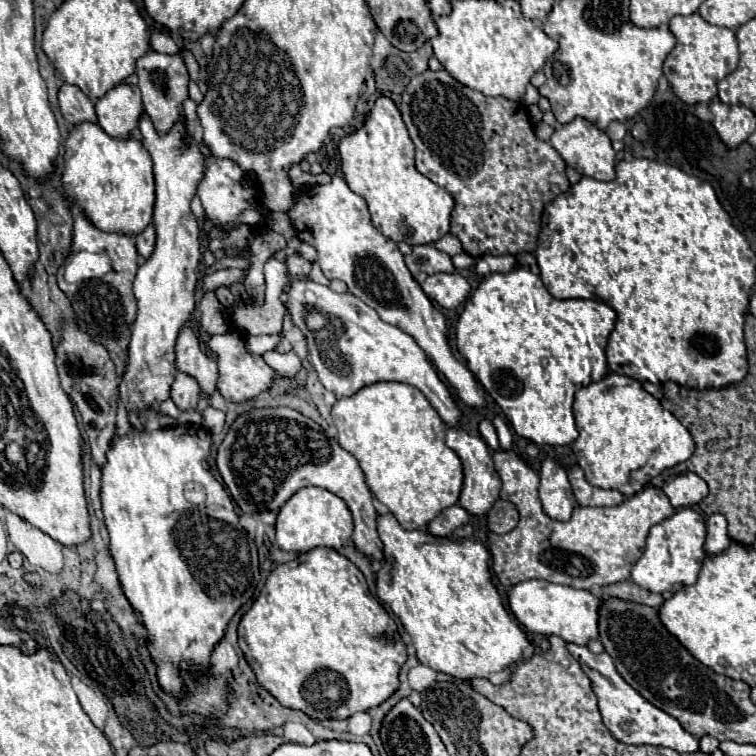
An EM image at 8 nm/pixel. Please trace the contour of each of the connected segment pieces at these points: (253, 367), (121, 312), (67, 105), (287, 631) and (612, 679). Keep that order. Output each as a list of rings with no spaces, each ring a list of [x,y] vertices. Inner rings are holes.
[[[235,324],[225,334],[213,334],[213,336],[209,336],[207,348],[217,356],[217,370],[219,370],[217,390],[221,392],[221,396],[227,402],[239,404],[239,402],[245,402],[245,400],[253,400],[261,392],[267,392],[273,386],[273,382],[279,378],[279,374],[263,360],[263,356],[253,354],[249,350],[247,338],[241,336],[239,326],[235,326]]]
[[[77,214],[73,226],[73,244],[81,244],[81,248],[85,248],[87,252],[105,252],[113,262],[111,272],[107,272],[101,278],[67,282],[63,276],[57,276],[57,284],[69,298],[75,318],[81,322],[83,330],[87,330],[91,336],[99,340],[107,340],[107,338],[119,340],[127,336],[127,332],[135,322],[135,312],[137,312],[137,302],[133,296],[133,278],[137,274],[137,248],[133,238],[123,234],[101,232],[83,214]]]
[[[63,84],[59,90],[59,108],[63,118],[75,126],[75,124],[83,124],[83,122],[97,122],[97,114],[95,114],[95,104],[93,100],[89,100],[77,86],[69,86]]]
[[[313,548],[269,574],[261,596],[241,618],[239,648],[267,692],[283,706],[301,710],[317,720],[349,718],[355,712],[379,706],[397,692],[399,670],[407,660],[395,620],[367,592],[361,570],[349,558],[327,548]]]
[[[567,644],[567,650],[581,664],[583,672],[589,676],[589,680],[593,684],[593,692],[599,700],[599,710],[601,710],[603,722],[619,742],[635,744],[635,746],[637,744],[665,746],[665,748],[673,748],[677,752],[697,752],[699,750],[699,742],[689,732],[685,732],[673,716],[655,708],[651,702],[647,702],[637,690],[633,690],[619,676],[619,672],[615,670],[615,664],[607,652],[593,654],[585,646],[577,646],[577,644]]]

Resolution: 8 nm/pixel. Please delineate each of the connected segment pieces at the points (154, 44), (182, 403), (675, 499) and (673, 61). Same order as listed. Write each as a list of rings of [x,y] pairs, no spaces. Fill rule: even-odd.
[[[153,30],[153,34],[151,34],[151,50],[161,52],[161,54],[179,54],[179,46],[171,38],[171,34],[157,32],[157,30]]]
[[[181,372],[175,374],[175,382],[171,386],[171,400],[175,402],[175,406],[179,410],[185,410],[185,412],[193,410],[199,402],[199,394],[201,394],[201,390],[193,378],[189,378],[187,374],[181,374]]]
[[[685,472],[667,480],[663,484],[663,492],[667,494],[673,508],[685,508],[699,504],[709,494],[709,486],[701,476],[693,472]]]
[[[699,14],[673,16],[669,30],[675,34],[677,44],[663,64],[663,74],[667,76],[675,96],[679,96],[687,104],[711,102],[717,96],[717,82],[733,72],[739,62],[739,50],[733,30],[711,26]]]

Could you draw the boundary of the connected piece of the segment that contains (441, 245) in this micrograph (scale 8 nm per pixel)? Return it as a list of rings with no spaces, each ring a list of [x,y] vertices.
[[[445,234],[441,240],[437,240],[435,248],[441,250],[441,252],[445,252],[445,254],[449,254],[449,256],[455,256],[455,254],[463,252],[461,242],[457,242],[457,238],[453,234]]]

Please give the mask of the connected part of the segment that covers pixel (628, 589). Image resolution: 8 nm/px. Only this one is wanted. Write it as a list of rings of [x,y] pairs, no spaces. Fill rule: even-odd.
[[[625,580],[625,582],[617,582],[617,584],[609,584],[603,588],[605,596],[611,598],[619,598],[619,600],[627,600],[627,602],[637,602],[637,604],[645,604],[645,606],[653,606],[659,608],[663,604],[663,596],[649,592],[641,586],[637,586],[633,580]]]

